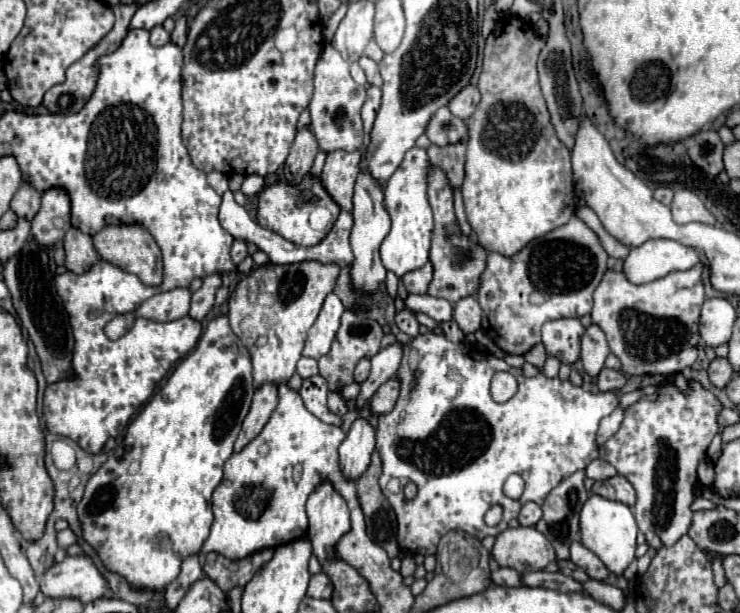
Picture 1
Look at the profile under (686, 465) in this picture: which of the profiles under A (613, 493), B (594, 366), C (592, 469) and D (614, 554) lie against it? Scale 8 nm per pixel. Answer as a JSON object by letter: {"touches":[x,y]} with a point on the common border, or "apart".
{"A":{"touches":[630,485]},"B":"apart","C":{"touches":[609,463]},"D":{"touches":[635,519]}}

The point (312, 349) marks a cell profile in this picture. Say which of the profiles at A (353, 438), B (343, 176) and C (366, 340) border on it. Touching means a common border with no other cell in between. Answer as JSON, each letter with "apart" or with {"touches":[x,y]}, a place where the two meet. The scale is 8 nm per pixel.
{"A":"apart","B":"apart","C":{"touches":[334,336]}}

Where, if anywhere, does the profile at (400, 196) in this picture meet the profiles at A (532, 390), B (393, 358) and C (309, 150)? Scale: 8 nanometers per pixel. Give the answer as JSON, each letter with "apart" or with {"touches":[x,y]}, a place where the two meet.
{"A":"apart","B":"apart","C":"apart"}

